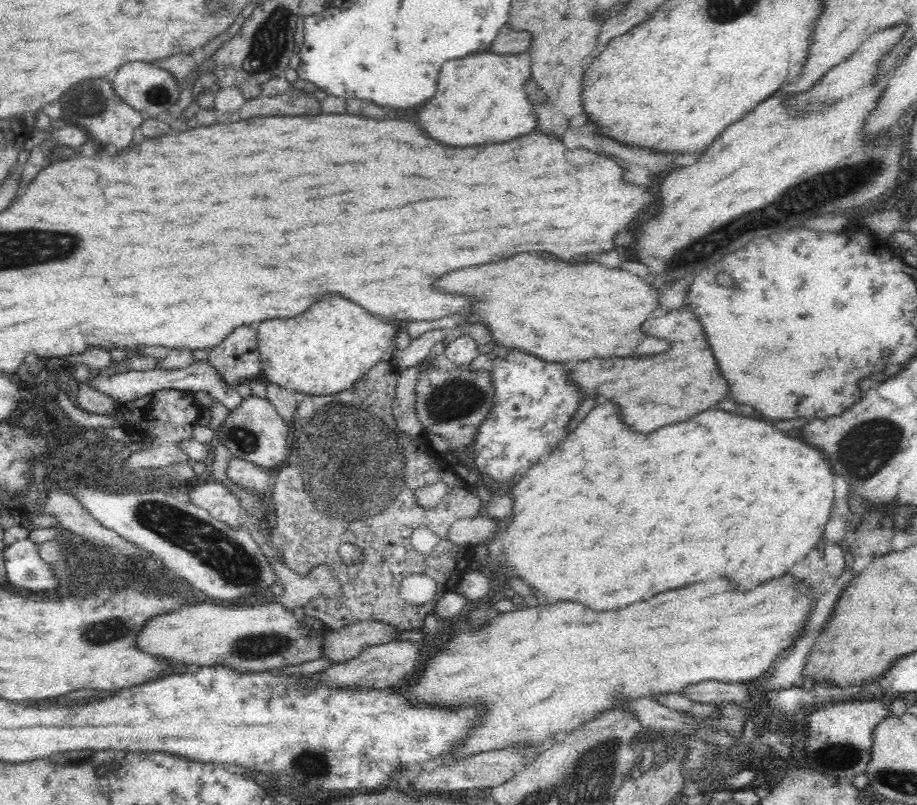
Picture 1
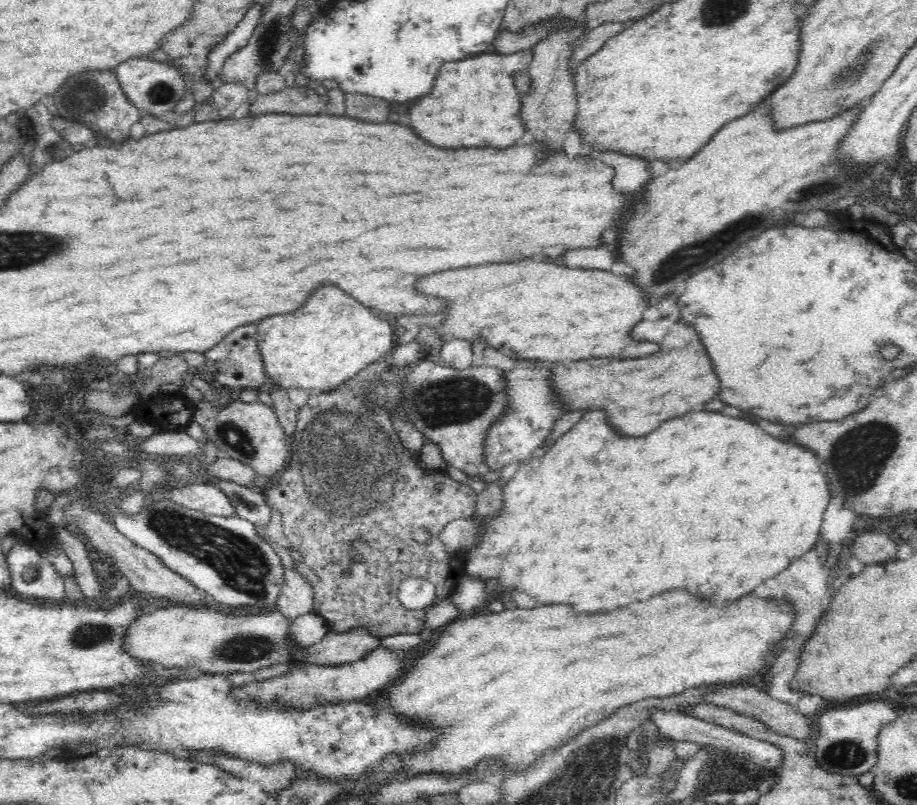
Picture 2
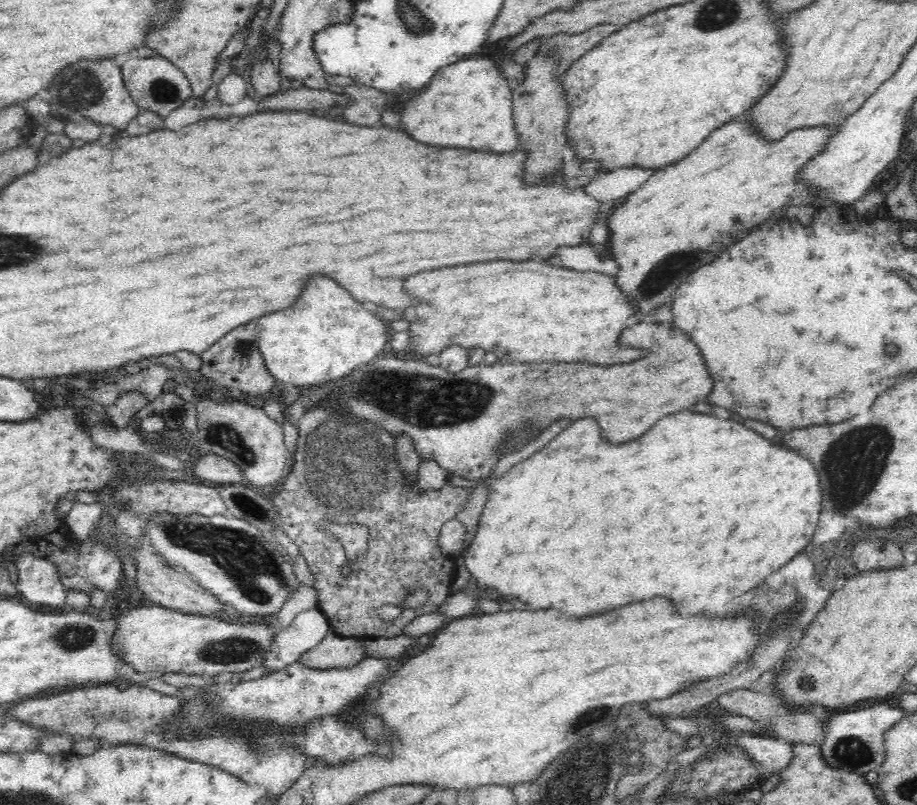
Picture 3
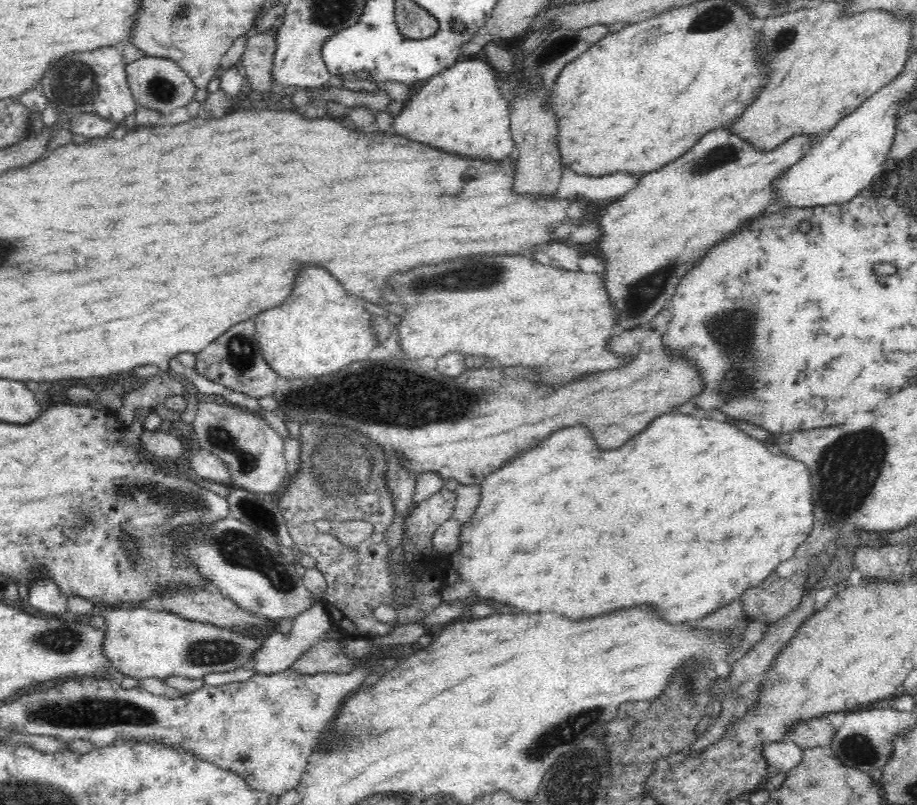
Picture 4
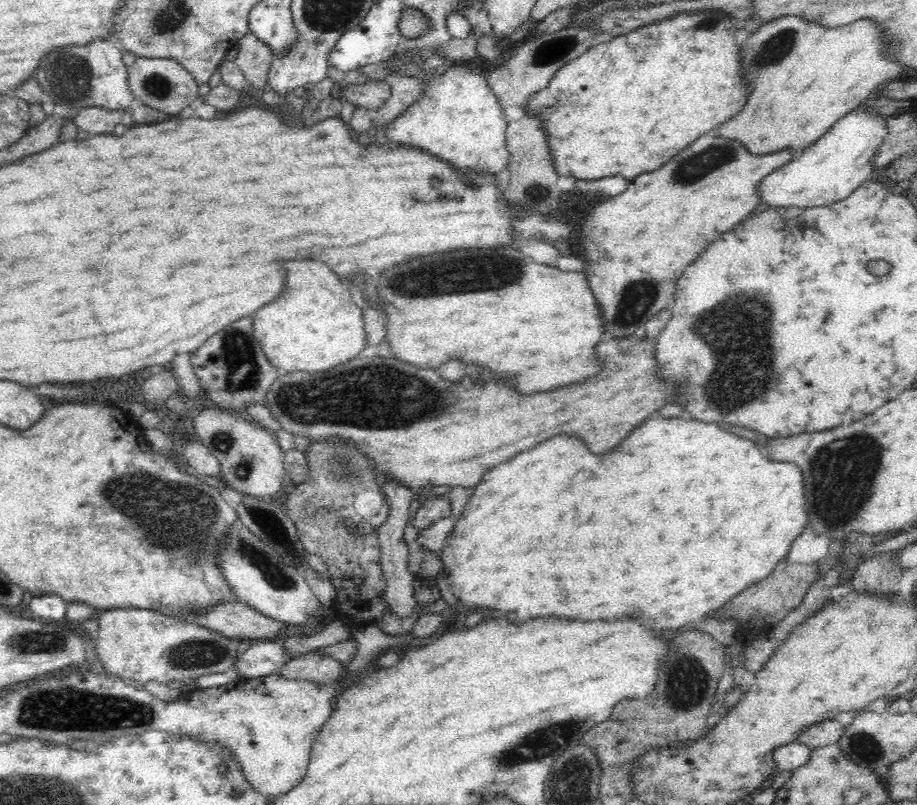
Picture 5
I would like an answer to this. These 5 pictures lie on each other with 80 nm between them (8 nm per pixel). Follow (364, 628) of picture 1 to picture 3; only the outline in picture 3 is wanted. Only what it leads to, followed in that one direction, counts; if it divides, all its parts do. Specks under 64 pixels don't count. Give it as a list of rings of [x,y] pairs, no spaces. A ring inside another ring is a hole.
[[[329,629],[327,635],[299,660],[301,664],[315,670],[352,668],[365,658],[362,641],[366,638],[338,635]]]

